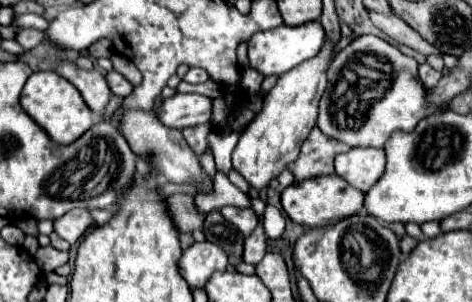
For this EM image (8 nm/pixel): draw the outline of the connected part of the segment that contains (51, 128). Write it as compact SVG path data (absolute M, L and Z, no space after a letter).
M37 71L27 79L21 93L21 107L25 109L25 113L29 113L29 117L35 123L47 129L51 141L59 145L69 145L71 141L77 141L77 137L89 131L91 125L95 123L95 117L85 105L79 91L55 71Z

